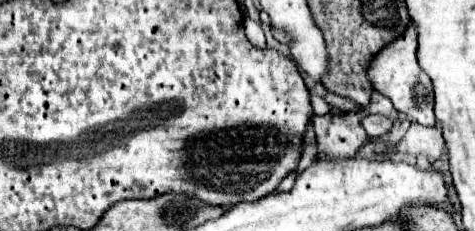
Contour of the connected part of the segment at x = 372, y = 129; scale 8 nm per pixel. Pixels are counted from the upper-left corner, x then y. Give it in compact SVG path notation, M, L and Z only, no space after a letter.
M367 115L367 117L363 117L363 127L365 127L369 137L385 135L391 129L391 125L393 125L393 121L387 119L387 117L381 117L381 115Z

